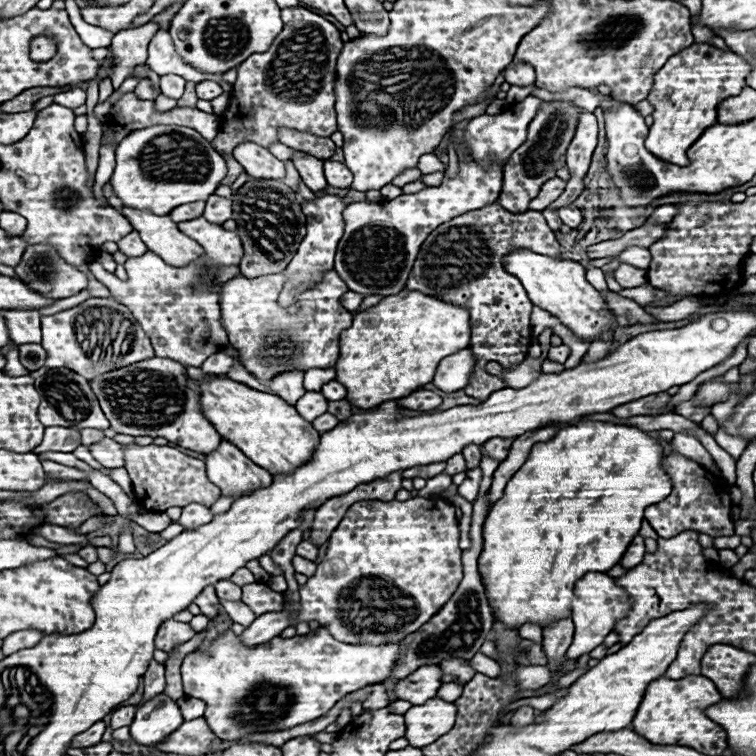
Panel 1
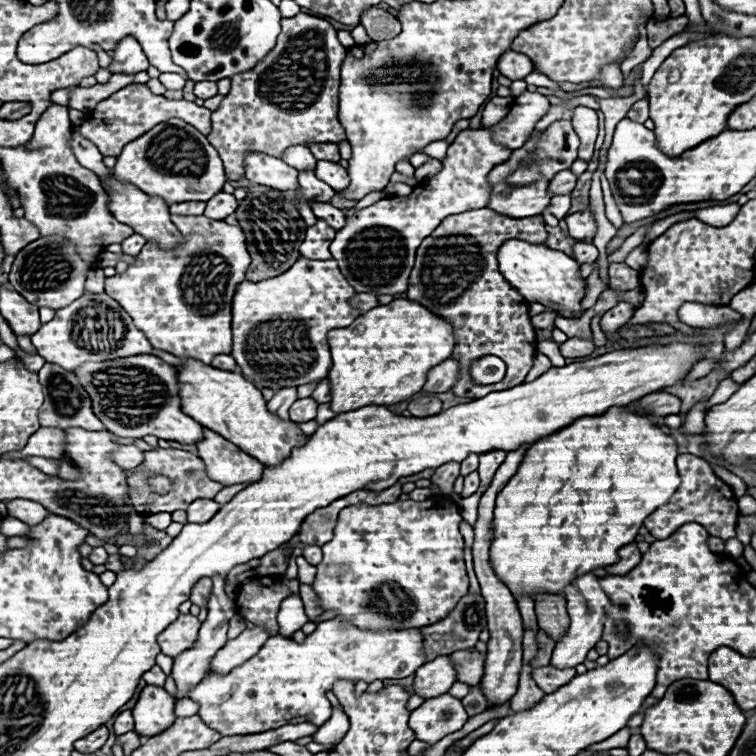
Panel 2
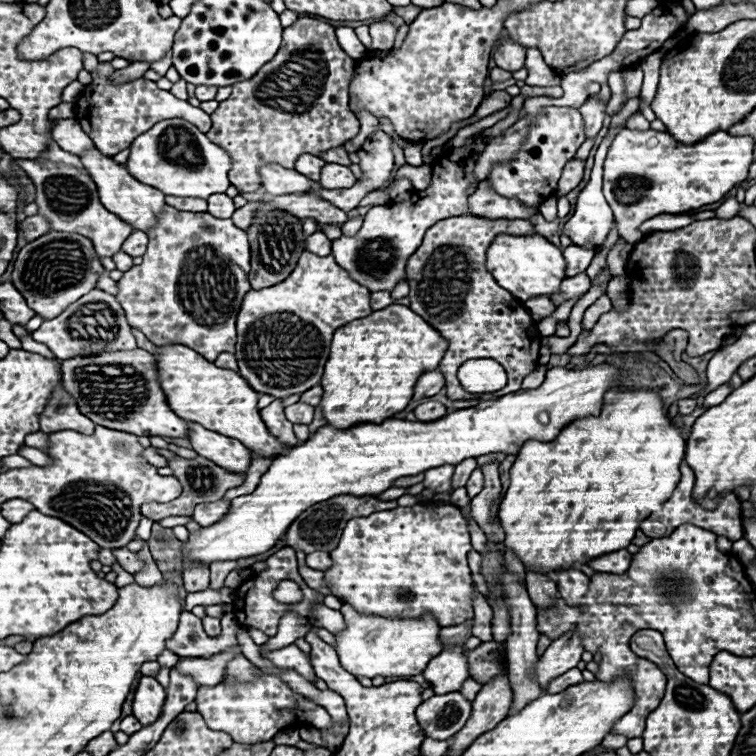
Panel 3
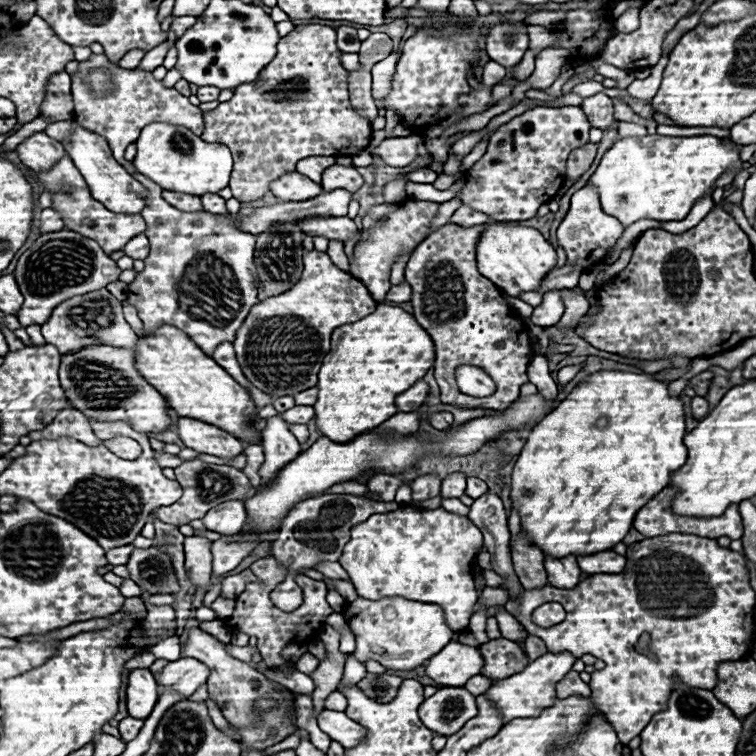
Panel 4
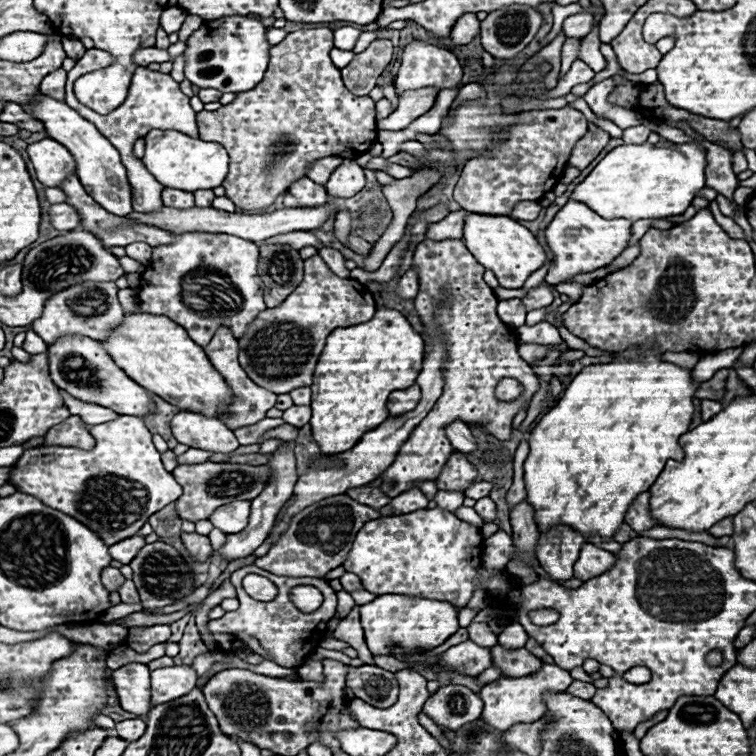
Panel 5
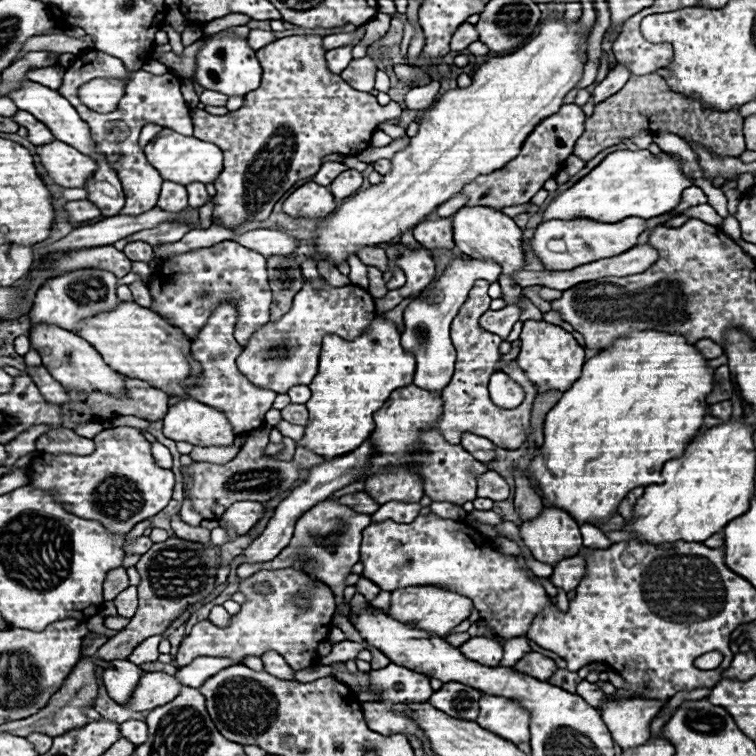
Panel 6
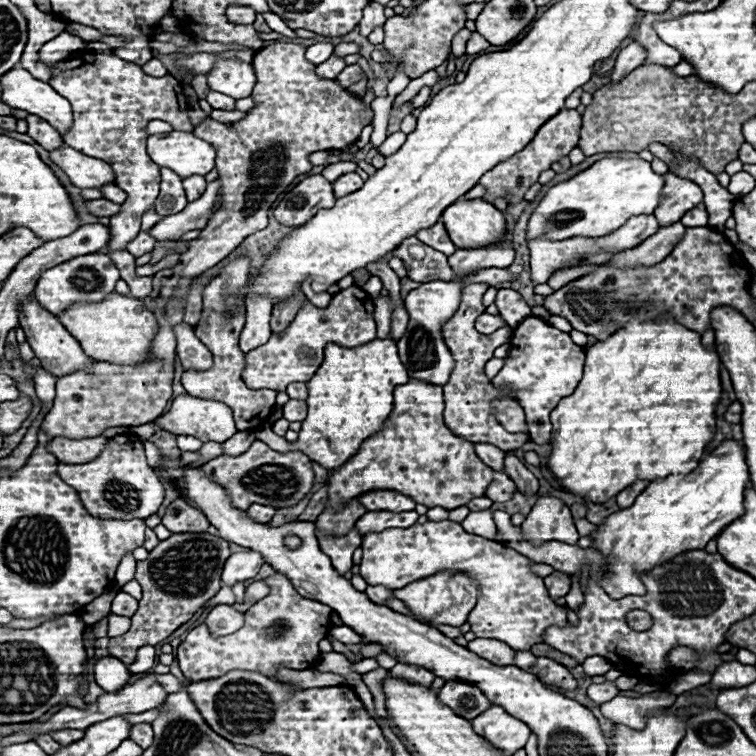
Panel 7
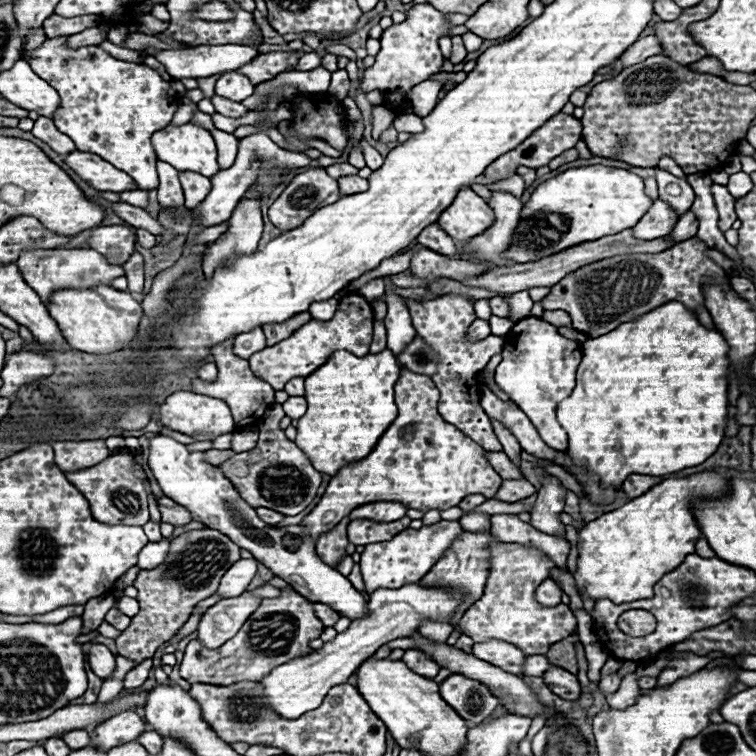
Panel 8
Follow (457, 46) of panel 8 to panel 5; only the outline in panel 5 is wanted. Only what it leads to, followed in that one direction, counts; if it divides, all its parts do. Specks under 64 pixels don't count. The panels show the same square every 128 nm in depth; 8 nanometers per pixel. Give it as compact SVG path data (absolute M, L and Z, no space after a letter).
M464 12L456 24L452 26L452 44L456 46L462 46L462 44L468 44L480 30L480 20L476 18L474 12Z

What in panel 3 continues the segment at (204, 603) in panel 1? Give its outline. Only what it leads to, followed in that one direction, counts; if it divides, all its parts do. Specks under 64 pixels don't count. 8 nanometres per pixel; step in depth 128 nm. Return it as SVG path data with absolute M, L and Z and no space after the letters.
M186 566L186 574L184 574L184 588L188 592L202 592L208 588L210 582L210 574L206 566Z

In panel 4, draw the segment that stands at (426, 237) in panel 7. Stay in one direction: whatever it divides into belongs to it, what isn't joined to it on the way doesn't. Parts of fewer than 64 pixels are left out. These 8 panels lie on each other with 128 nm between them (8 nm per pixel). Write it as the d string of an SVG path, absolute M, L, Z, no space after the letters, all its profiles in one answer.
M460 206L456 212L454 212L454 216L450 218L450 222L454 222L454 224L458 224L458 226L476 226L476 224L486 224L486 222L490 222L492 218L488 216L488 214L480 214L480 212L476 212L476 210L472 210L470 206Z

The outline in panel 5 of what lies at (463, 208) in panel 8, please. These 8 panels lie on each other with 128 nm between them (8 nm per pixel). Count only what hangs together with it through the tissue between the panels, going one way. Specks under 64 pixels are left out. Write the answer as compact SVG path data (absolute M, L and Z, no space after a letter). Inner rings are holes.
M470 214L464 226L464 242L474 258L478 258L478 264L492 270L500 286L507 289L522 288L526 278L546 262L546 252L536 236L508 216ZM547 321L534 326L522 326L522 332L516 332L519 344L536 343L541 345L555 345L563 342L556 327Z

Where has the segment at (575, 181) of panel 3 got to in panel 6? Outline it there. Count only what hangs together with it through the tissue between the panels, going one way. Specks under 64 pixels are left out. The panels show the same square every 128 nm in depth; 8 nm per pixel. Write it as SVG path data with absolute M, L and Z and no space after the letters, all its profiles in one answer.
M632 74L618 94L606 98L594 108L594 114L586 120L586 130L582 138L578 138L574 146L574 156L588 162L602 150L620 144L622 142L620 138L632 138L632 134L640 130L650 134L672 132L690 142L702 144L714 154L740 156L746 150L742 122L744 118L738 114L738 110L730 110L730 114L714 114L714 110L710 112L702 110L698 102L686 102L686 98L678 98L678 94L674 94L666 86L666 80L658 74L644 74L644 76Z

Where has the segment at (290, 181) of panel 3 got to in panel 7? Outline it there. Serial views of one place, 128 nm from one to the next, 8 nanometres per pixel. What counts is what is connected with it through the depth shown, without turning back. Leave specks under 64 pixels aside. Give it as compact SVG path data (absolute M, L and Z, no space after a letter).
M320 174L308 176L274 208L274 218L284 226L302 226L314 216L314 212L318 212L318 208L330 208L334 202L336 196L332 192L332 184Z

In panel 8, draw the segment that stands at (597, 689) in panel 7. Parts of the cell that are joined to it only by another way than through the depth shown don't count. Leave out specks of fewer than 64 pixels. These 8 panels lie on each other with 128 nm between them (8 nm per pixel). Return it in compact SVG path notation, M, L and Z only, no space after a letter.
M608 674L608 676L602 676L602 680L600 680L600 684L598 684L598 692L600 694L612 694L612 692L616 692L618 690L618 686L620 686L620 676L618 674Z

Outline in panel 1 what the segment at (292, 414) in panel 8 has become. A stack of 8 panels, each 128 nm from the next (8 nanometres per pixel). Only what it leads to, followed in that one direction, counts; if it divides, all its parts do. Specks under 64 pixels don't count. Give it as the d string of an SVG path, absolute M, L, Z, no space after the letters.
M306 392L296 402L296 410L300 412L300 416L304 416L306 420L312 422L318 416L322 416L324 412L328 412L328 400L320 392Z

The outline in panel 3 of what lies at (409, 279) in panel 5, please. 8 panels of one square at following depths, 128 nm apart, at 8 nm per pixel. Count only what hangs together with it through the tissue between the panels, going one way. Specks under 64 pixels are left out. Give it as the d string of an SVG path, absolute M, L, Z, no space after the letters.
M372 292L370 294L370 306L372 306L372 310L382 310L382 308L386 308L390 304L392 304L390 292Z

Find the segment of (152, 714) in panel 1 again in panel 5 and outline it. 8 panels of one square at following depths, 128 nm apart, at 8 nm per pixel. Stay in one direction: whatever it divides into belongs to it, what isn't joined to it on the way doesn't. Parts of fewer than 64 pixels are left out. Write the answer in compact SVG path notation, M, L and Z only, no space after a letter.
M126 664L112 672L112 684L118 692L120 706L126 712L144 716L152 708L150 670L146 664Z

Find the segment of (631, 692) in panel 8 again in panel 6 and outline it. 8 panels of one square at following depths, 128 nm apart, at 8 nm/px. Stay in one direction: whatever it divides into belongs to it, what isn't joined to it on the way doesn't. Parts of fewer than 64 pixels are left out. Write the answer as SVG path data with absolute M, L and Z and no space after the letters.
M616 702L612 706L602 708L602 718L612 732L612 738L622 750L632 750L642 746L648 738L648 726L660 708L666 706L662 702Z

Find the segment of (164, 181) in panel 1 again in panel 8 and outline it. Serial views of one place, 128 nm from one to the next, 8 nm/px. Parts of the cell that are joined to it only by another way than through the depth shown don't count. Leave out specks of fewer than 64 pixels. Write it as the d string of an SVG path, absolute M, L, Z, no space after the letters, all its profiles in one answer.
M168 126L152 136L152 146L158 160L170 162L180 172L196 172L212 178L220 170L214 138L202 126Z

